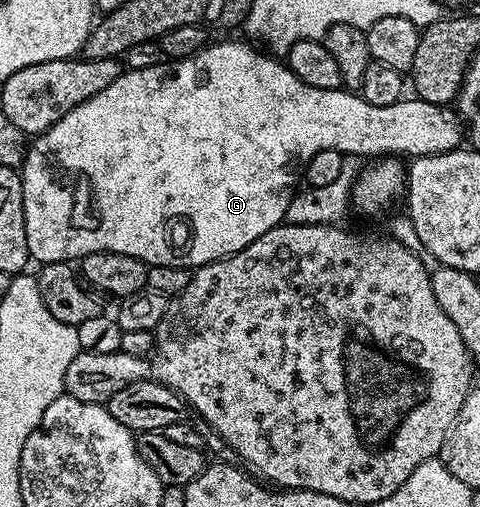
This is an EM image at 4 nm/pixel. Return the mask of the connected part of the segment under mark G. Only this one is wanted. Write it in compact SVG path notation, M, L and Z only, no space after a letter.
M220 43L216 47L203 48L192 59L179 59L177 61L167 61L160 65L152 65L151 67L139 65L135 71L130 69L123 70L120 77L116 77L116 81L112 81L112 85L108 85L108 89L100 89L100 93L96 93L88 101L84 101L80 105L76 105L64 117L60 117L54 122L47 131L43 131L41 135L37 136L29 144L26 158L22 160L20 174L22 176L22 192L24 193L24 225L28 233L28 249L30 250L31 260L38 265L45 265L47 263L70 263L71 261L80 261L85 255L92 253L100 253L101 251L111 251L112 253L128 253L128 257L136 257L140 261L144 261L150 267L159 267L160 265L172 265L173 267L189 267L197 269L206 263L214 263L217 259L226 259L230 255L235 255L240 249L244 249L248 245L252 245L252 241L256 241L264 233L268 233L274 227L279 226L285 220L286 210L288 209L288 201L296 190L296 184L300 179L300 168L310 160L316 152L320 149L328 149L335 147L337 151L350 155L378 155L374 157L402 157L398 155L406 154L409 157L417 157L420 155L439 155L445 151L457 151L463 146L462 143L462 123L449 111L446 107L437 107L436 104L430 103L434 101L427 101L422 97L403 97L397 103L392 105L368 105L368 101L362 99L361 94L355 93L350 89L330 90L328 88L313 88L312 85L305 84L300 77L293 74L285 62L277 63L274 59L269 59L266 55L260 55L253 51L250 47L245 47L242 43Z

